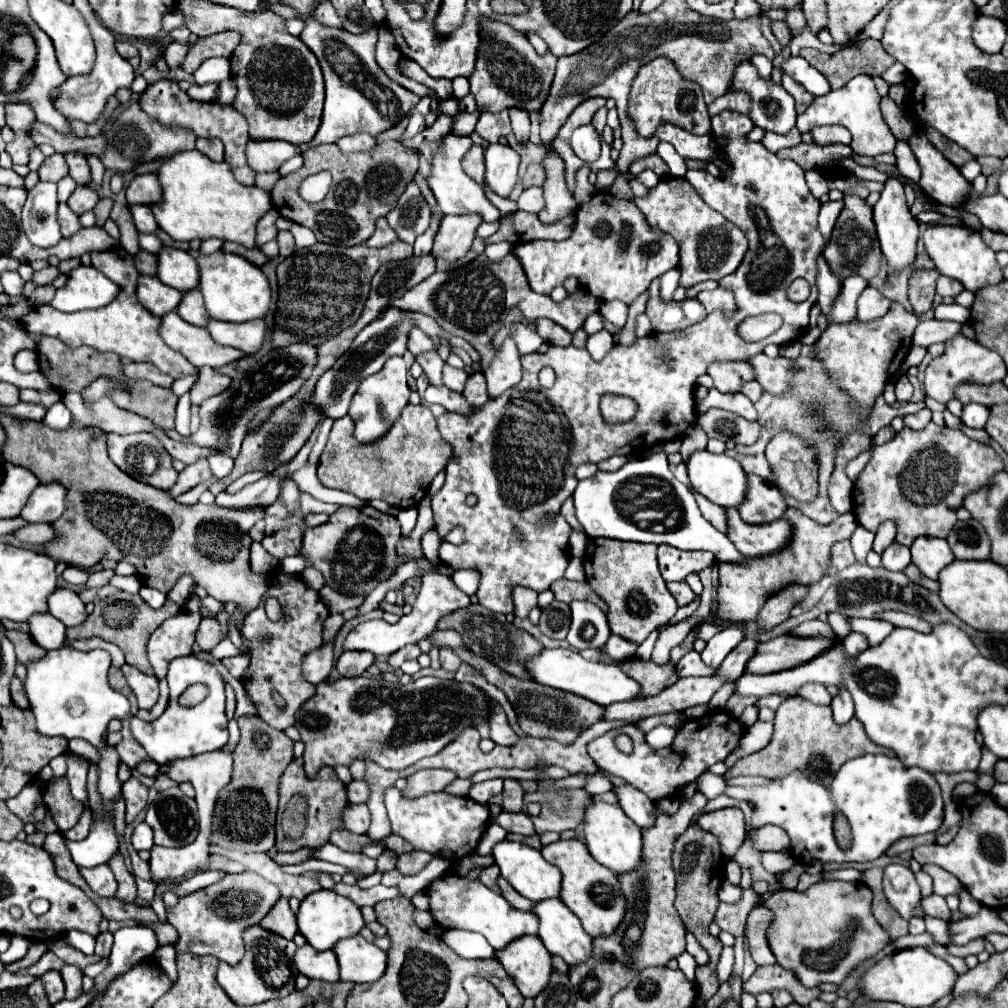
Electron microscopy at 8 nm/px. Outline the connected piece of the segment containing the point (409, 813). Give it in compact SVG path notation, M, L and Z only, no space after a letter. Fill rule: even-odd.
M392 786L384 792L384 802L392 834L402 836L414 846L414 850L426 850L432 856L446 858L452 864L456 864L464 856L474 854L482 834L488 828L488 806L478 804L468 796L460 798L446 792L432 792L418 798L406 798L398 788Z

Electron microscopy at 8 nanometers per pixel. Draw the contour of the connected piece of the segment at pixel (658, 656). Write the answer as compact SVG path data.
M688 618L688 620L682 620L682 622L678 622L678 624L674 624L674 626L666 626L666 628L660 632L660 636L658 636L656 644L654 644L652 662L656 662L656 664L666 664L666 662L670 660L670 650L672 650L674 646L678 646L678 644L688 636L690 628L694 628L694 626L700 624L700 622L704 622L704 620Z

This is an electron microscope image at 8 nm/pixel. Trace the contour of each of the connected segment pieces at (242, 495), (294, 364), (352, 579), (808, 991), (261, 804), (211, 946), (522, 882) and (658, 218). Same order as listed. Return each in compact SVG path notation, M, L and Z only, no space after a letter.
M282 464L274 472L264 476L262 480L242 488L238 494L220 492L216 496L216 504L226 506L226 508L254 508L254 506L266 508L278 498L280 486L282 486L286 474L288 474L288 464Z
M300 342L300 344L290 344L286 348L278 348L278 350L274 348L262 360L258 360L256 366L252 366L248 372L238 374L232 380L228 390L200 404L202 424L196 434L188 438L180 438L178 434L172 434L172 436L176 436L178 440L190 440L190 442L212 446L212 448L222 448L222 452L236 458L240 452L244 430L248 428L248 422L256 416L256 412L260 412L260 408L278 406L284 400L292 398L296 392L300 392L302 384L310 378L316 364L318 364L318 348L312 344Z
M372 506L362 508L338 508L330 520L322 526L308 528L300 556L308 566L322 572L326 586L344 596L368 596L380 582L386 582L394 574L398 560L396 546L400 542L400 524L396 516L384 514Z
M778 964L774 966L762 966L742 985L743 991L754 996L762 992L772 992L772 990L788 990L792 998L798 1004L808 1004L816 1000L822 990L818 988L804 988L792 972L780 968Z
M240 716L238 726L240 742L232 756L234 768L240 770L234 770L232 782L222 792L222 816L214 816L212 844L244 852L268 852L274 846L280 776L292 760L294 742L284 732L270 728L260 716Z
M242 872L230 874L212 886L180 898L178 904L168 910L168 922L178 930L176 954L212 954L218 960L236 966L244 956L244 930L260 924L260 920L270 912L280 896L282 894L276 884L264 880L256 872Z
M502 840L500 844L494 846L492 856L496 860L496 866L500 868L500 874L512 884L512 888L518 894L522 894L524 898L532 900L534 904L538 904L542 900L548 900L548 898L558 898L560 896L562 874L560 874L560 870L554 864L546 862L538 850L528 848L524 844L518 844L518 842Z
M662 178L650 190L650 194L646 198L634 198L634 202L644 212L646 220L652 226L658 226L660 230L672 234L674 240L678 242L678 246L680 246L680 266L682 266L680 286L694 286L694 284L704 282L704 280L720 280L720 278L732 274L738 268L738 264L742 262L744 252L748 250L746 236L732 222L728 222L726 218L722 218L720 212L708 208L708 204L704 204L704 200L700 198L700 194L684 178Z

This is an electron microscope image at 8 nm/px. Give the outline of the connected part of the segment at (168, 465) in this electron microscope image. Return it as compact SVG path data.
M138 432L138 434L126 434L126 436L108 434L108 454L118 468L122 468L124 472L128 472L132 478L140 482L146 482L160 490L170 490L176 484L178 472L172 466L170 454L164 450L162 442L150 432Z

